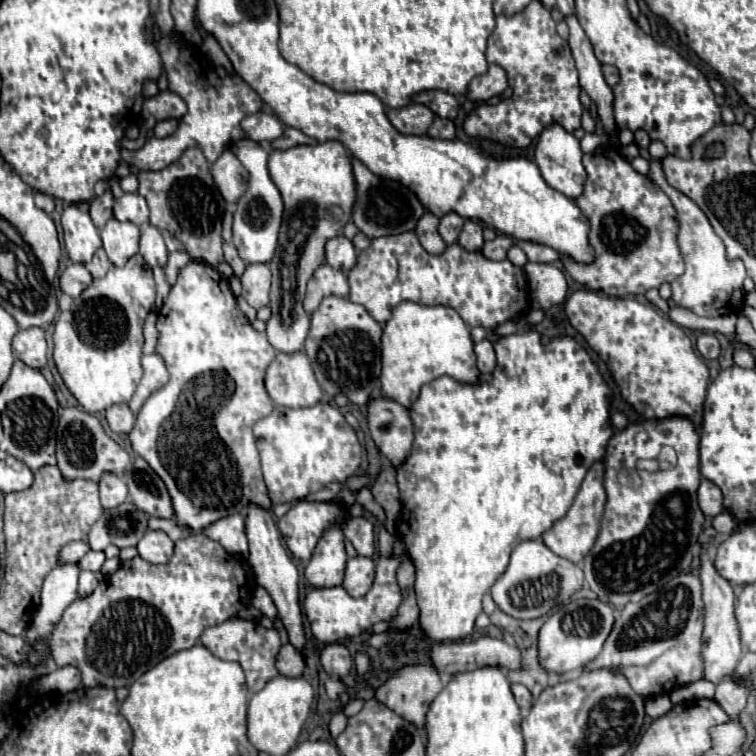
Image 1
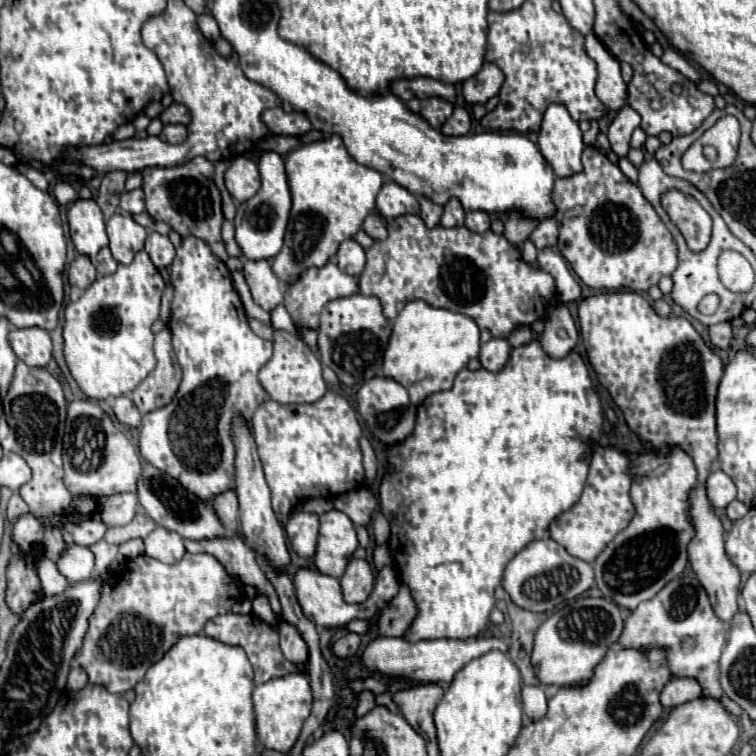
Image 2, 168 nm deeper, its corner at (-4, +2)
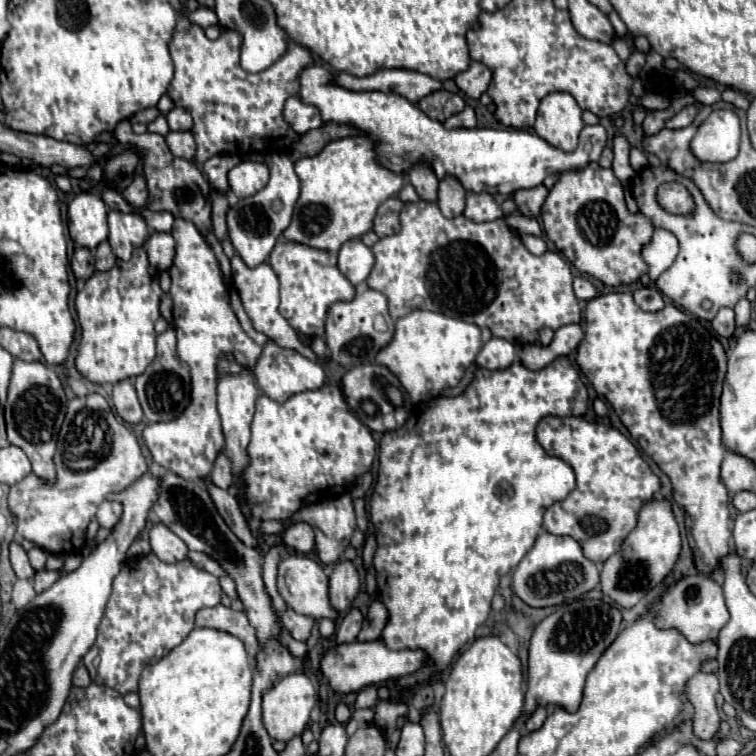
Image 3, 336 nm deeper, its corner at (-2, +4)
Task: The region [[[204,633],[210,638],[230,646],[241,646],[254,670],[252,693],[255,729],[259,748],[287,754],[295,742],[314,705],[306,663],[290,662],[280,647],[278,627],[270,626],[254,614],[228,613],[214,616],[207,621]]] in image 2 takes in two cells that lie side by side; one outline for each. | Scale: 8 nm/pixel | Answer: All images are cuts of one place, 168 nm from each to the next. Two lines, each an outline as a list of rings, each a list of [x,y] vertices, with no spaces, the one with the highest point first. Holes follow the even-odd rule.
[[[228,613],[214,616],[207,621],[204,633],[210,638],[230,646],[241,646],[245,650],[249,663],[254,670],[254,685],[264,684],[272,678],[282,678],[293,673],[306,673],[306,663],[290,662],[283,655],[280,647],[278,627],[270,626],[254,614]]]
[[[293,673],[282,678],[272,678],[264,684],[254,685],[252,693],[255,729],[259,748],[287,754],[295,742],[314,705],[310,680],[306,673]]]

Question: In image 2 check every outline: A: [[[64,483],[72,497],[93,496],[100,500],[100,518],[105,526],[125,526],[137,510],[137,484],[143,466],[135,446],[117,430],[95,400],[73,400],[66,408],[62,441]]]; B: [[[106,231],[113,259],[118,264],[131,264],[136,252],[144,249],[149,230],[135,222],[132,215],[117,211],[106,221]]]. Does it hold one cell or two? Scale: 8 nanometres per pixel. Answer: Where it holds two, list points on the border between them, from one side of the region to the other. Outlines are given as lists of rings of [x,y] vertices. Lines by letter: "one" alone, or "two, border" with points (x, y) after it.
A: two, border (134, 493), (130, 491), (119, 492), (108, 495), (100, 501)
B: one

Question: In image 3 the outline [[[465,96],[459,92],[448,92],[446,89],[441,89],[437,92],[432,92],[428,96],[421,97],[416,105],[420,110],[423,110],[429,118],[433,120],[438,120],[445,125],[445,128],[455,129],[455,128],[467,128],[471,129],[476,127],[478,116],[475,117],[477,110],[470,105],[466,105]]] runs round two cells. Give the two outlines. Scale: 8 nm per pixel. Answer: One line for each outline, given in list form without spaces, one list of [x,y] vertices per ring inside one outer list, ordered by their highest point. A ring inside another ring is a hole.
[[[441,89],[437,92],[432,92],[428,96],[421,97],[416,105],[420,110],[423,110],[429,118],[445,122],[453,114],[457,114],[466,106],[465,96],[459,92],[448,92],[446,89]]]
[[[470,105],[464,106],[464,109],[457,114],[453,114],[453,116],[449,117],[448,120],[445,120],[443,124],[445,128],[455,129],[455,128],[467,128],[471,129],[476,127],[478,116],[475,117],[475,113],[477,110]]]

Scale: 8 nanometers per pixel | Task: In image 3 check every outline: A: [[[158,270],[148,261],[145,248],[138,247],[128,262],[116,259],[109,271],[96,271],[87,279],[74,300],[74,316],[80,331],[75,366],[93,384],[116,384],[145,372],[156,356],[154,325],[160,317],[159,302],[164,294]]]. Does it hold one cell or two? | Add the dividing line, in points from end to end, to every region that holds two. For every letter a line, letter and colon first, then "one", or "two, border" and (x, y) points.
A: one

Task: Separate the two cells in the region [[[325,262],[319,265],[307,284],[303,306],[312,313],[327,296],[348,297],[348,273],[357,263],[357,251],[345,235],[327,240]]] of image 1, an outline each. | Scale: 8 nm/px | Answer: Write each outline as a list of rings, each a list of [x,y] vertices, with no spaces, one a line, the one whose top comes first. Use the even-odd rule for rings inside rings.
[[[338,235],[327,240],[324,246],[325,262],[331,268],[348,275],[349,270],[357,263],[357,251],[345,235]]]
[[[326,262],[321,263],[307,284],[303,301],[305,311],[315,311],[327,296],[348,297],[349,289],[348,275],[331,268]]]

